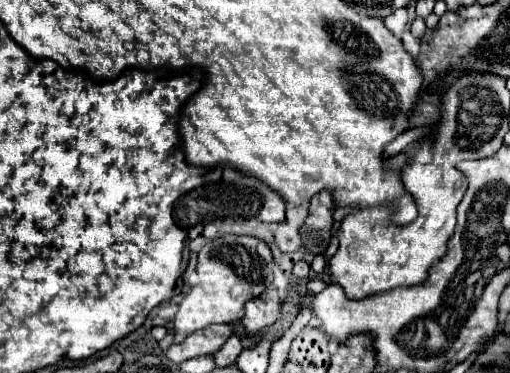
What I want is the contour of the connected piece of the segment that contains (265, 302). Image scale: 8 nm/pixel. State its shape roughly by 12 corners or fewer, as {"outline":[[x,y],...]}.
{"outline":[[275,287],[245,303],[243,335],[255,335],[279,317]]}

